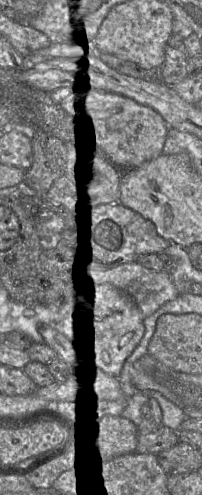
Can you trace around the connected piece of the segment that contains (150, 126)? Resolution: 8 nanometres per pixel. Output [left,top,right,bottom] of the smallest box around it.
[59,89,169,175]

